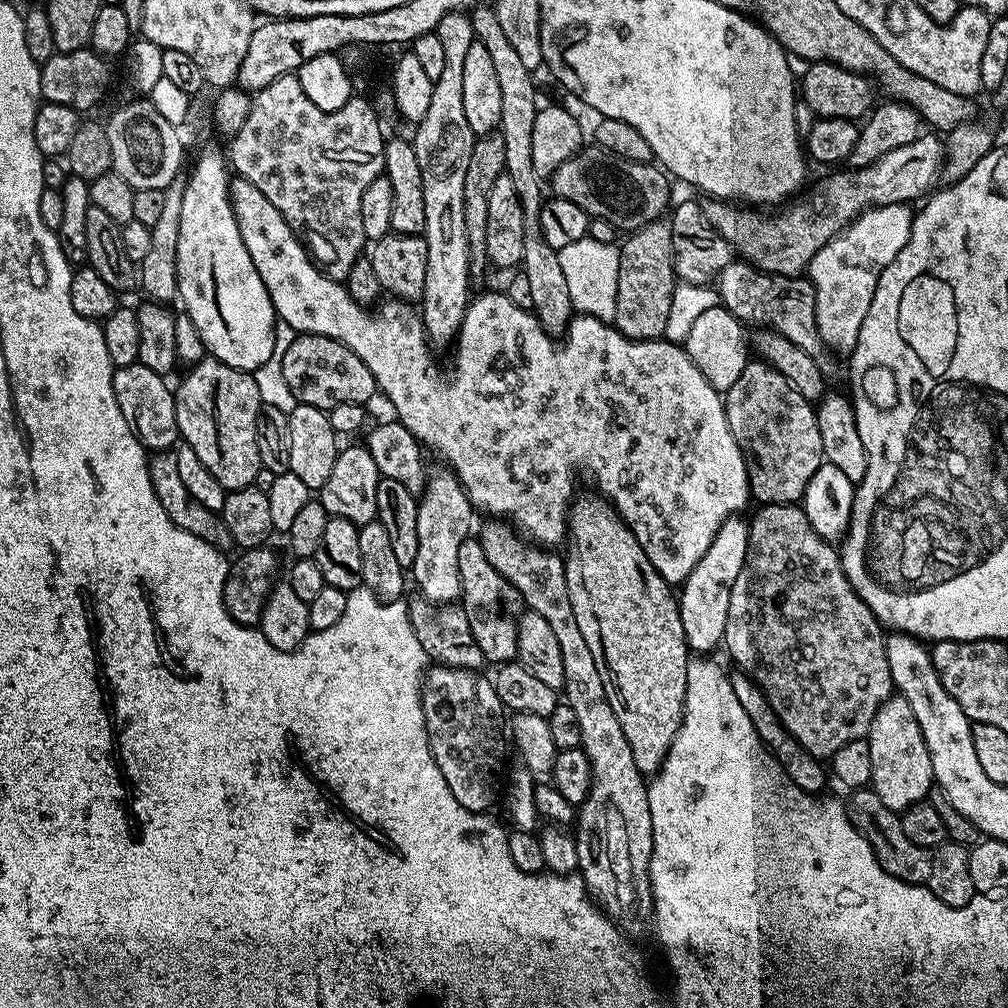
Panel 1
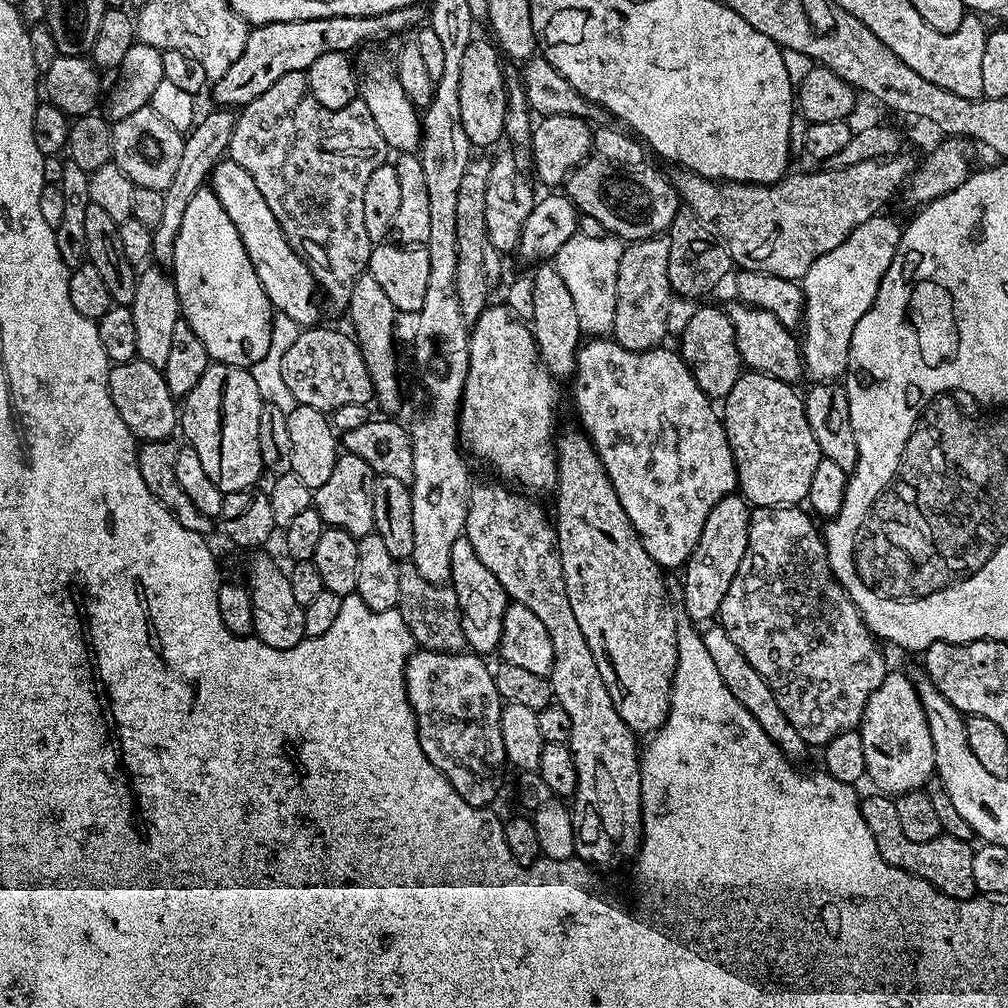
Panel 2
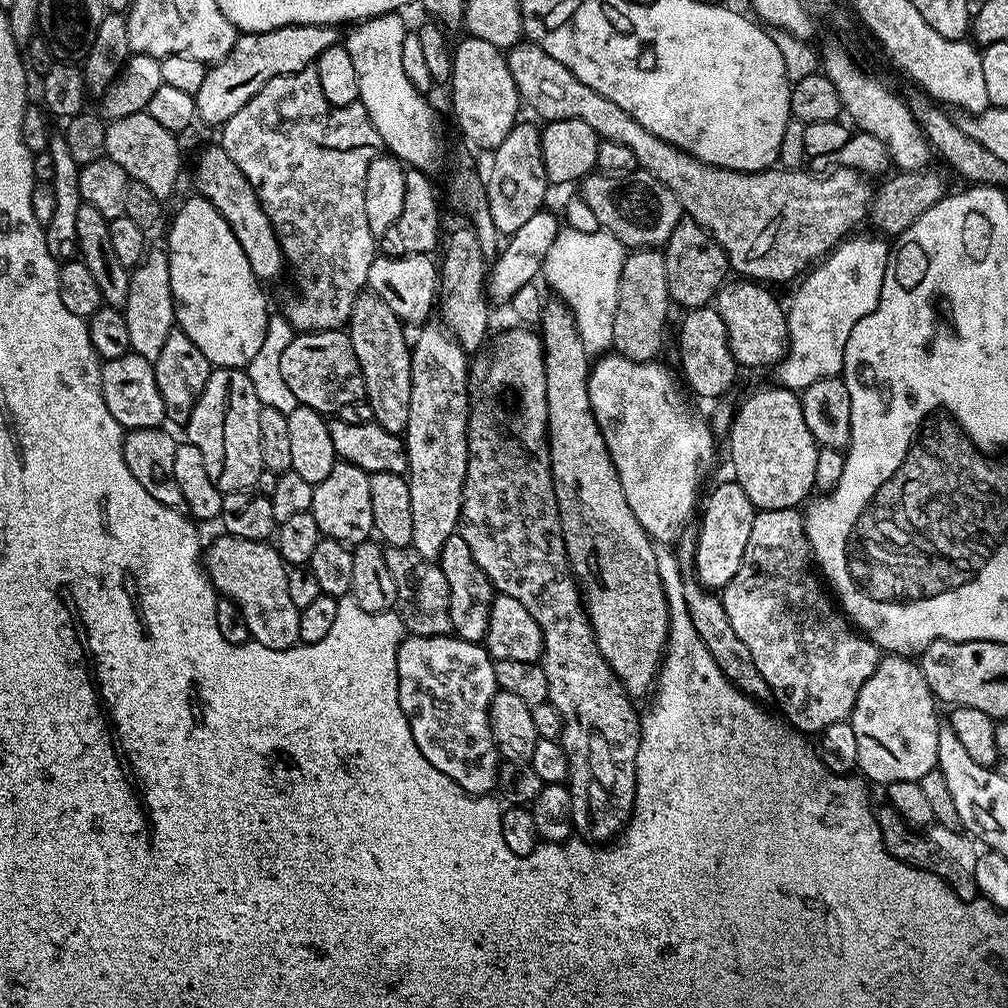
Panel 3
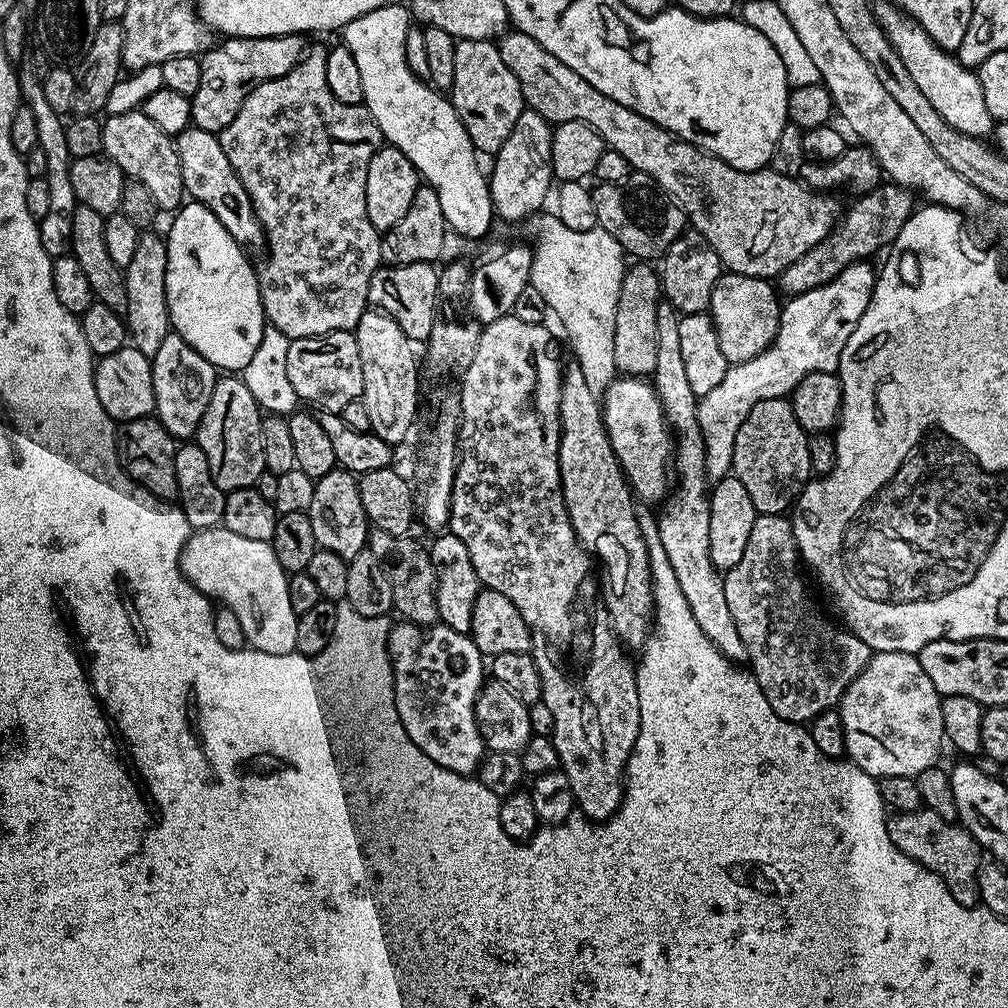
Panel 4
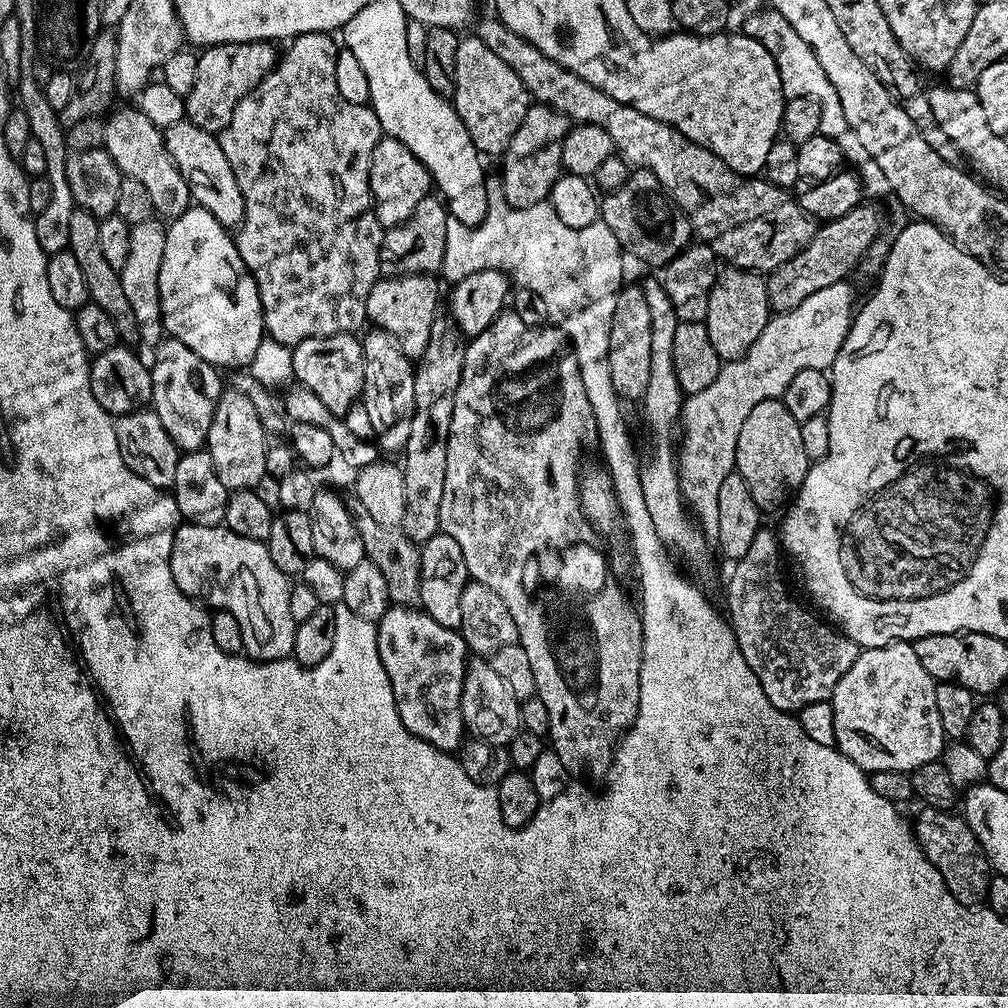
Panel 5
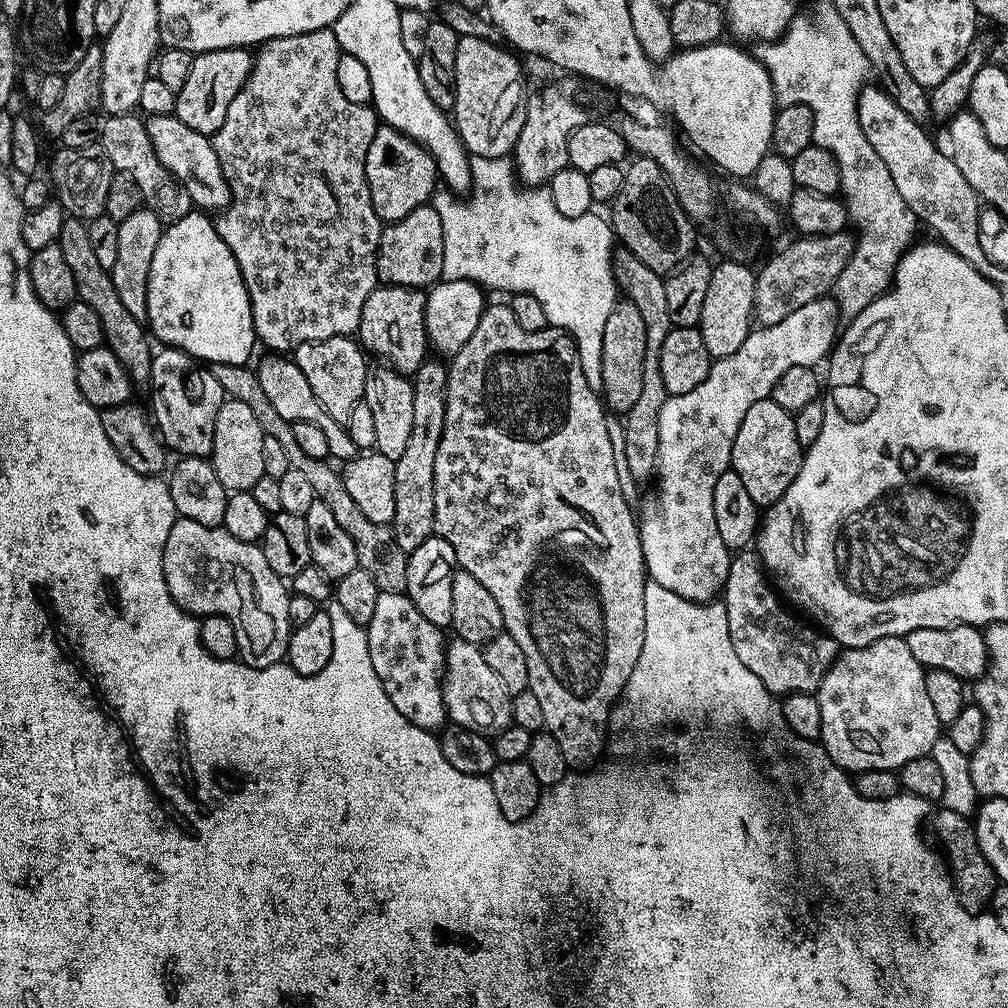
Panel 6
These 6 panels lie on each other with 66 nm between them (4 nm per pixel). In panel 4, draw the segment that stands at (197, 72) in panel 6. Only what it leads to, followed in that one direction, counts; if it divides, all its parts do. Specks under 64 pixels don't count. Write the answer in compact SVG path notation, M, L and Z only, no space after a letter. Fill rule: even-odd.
M300 34L290 36L245 36L228 38L199 57L202 78L198 90L191 96L191 123L207 132L219 133L242 110L242 102L262 82L282 78L300 61L306 51L305 37ZM217 47L217 48L216 48Z

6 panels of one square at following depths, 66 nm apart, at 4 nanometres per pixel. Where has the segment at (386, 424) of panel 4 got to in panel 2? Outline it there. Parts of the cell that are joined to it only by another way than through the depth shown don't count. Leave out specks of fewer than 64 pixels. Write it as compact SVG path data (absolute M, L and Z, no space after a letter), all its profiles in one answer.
M364 271L354 282L354 290L350 290L350 302L346 315L352 319L351 335L360 348L362 358L366 362L366 370L370 374L372 395L375 403L385 408L385 413L392 414L400 404L400 364L396 361L396 319L398 313L394 302L390 302L386 290L367 271Z

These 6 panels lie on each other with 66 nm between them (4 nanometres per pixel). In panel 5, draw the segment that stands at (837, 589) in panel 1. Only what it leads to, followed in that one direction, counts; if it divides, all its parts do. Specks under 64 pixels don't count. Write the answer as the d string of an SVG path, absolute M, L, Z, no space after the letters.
M761 526L754 534L754 542L750 542L750 550L746 550L746 554L742 554L742 558L731 565L726 616L736 635L742 658L746 658L750 670L754 670L762 690L766 690L766 698L770 698L778 710L798 714L810 706L810 702L831 701L834 686L838 686L842 674L854 666L854 658L858 658L862 649L831 623L821 619L815 611L807 612L798 601L792 600L784 585L784 576L780 573L780 556L782 545L779 535L773 529L771 532L768 526Z

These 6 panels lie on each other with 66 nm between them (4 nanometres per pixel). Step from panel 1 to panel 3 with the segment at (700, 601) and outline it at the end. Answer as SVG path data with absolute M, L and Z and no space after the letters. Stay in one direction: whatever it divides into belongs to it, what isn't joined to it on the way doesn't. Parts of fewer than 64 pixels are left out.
M728 478L728 481L725 484L720 484L716 489L713 490L712 493L705 495L702 500L702 511L698 516L698 524L700 520L700 533L694 536L696 542L696 558L694 561L694 576L695 579L699 580L701 584L704 585L705 588L709 590L722 590L726 585L730 582L730 578L734 578L734 574L738 574L738 566L742 566L742 554L746 554L746 542L750 542L750 526L754 526L754 518L756 517L756 513L758 509L753 506L750 502L750 498L746 498L746 490L742 490L742 486L737 484L735 479Z

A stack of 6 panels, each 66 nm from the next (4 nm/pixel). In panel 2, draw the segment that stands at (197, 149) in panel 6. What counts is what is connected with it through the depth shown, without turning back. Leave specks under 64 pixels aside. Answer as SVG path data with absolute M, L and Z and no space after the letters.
M225 158L212 169L210 187L218 202L222 202L230 222L234 222L234 230L238 230L238 238L242 238L242 246L254 266L254 274L258 274L258 282L262 282L262 290L273 309L286 314L301 326L319 325L320 304L316 301L316 279L312 277L312 271L304 259L294 251L290 242L286 242L286 234L282 234L282 226L278 226L278 218L274 218L254 178L250 178L250 174L246 174L238 162Z

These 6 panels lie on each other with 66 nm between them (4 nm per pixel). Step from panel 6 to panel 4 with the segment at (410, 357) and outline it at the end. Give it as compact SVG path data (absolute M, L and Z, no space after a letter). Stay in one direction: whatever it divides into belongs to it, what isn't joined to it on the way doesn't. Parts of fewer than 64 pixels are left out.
M414 262L413 264L390 264L377 268L370 278L368 303L373 309L386 312L413 342L427 341L436 315L436 295L438 294L439 271L432 264Z

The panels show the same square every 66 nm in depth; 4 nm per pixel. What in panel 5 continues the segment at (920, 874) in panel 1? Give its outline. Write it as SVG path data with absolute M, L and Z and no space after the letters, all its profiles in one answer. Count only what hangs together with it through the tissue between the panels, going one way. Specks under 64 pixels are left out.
M927 806L919 810L921 812L914 819L914 835L924 851L925 861L946 882L950 894L954 894L963 908L979 909L988 899L990 865L974 830L970 830L968 821L955 811L943 812Z

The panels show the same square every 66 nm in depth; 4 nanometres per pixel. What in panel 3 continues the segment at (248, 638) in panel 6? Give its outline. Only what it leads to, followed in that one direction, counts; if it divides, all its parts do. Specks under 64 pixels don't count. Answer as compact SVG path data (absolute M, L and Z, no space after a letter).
M220 534L209 548L207 545L202 563L217 593L235 602L239 608L248 627L249 637L255 643L274 650L296 647L300 639L300 609L290 602L290 590L286 587L288 568L271 543Z

